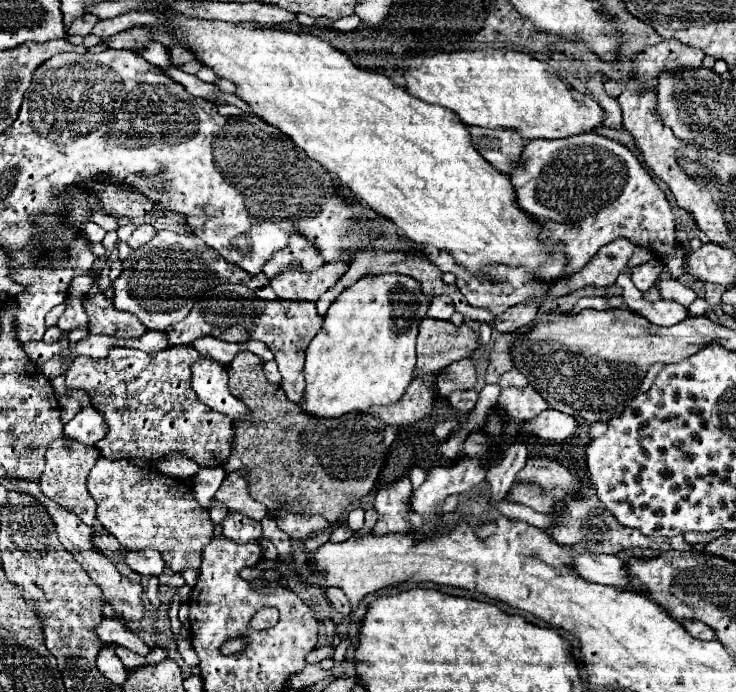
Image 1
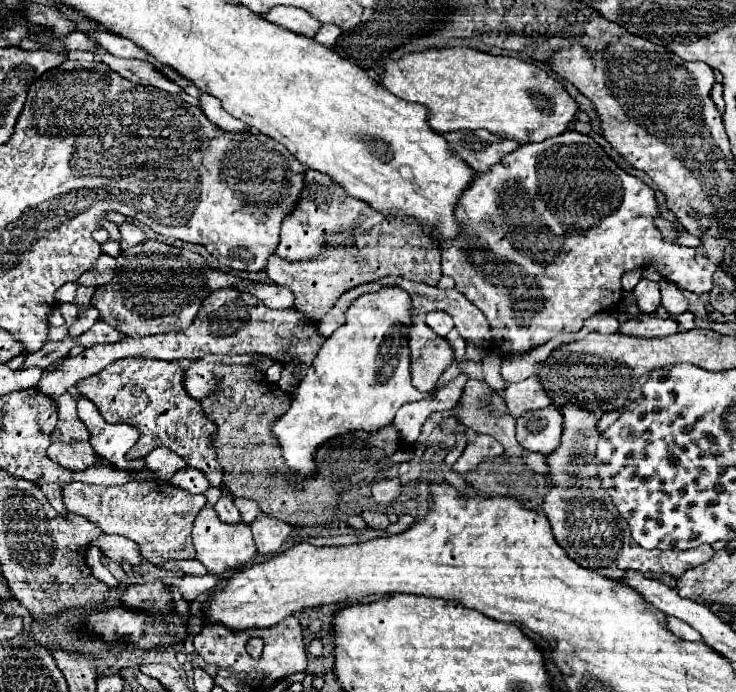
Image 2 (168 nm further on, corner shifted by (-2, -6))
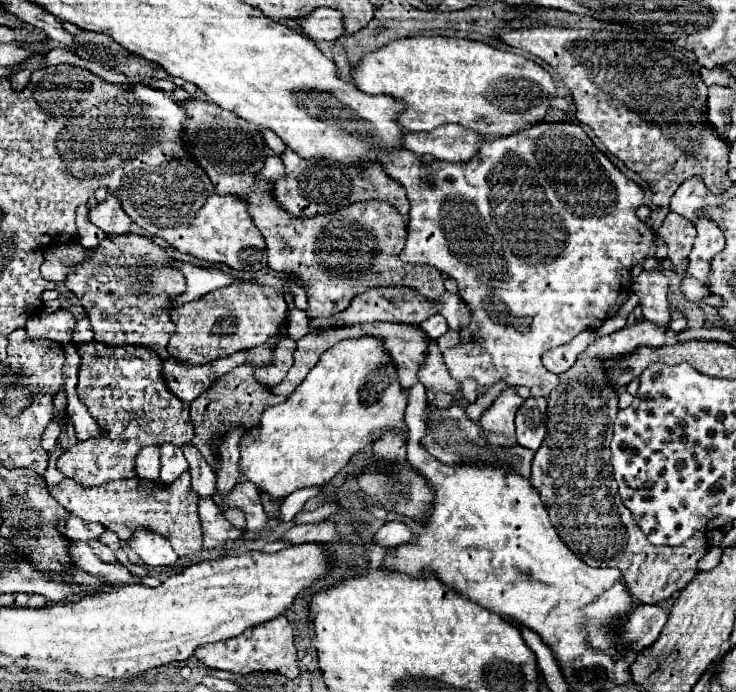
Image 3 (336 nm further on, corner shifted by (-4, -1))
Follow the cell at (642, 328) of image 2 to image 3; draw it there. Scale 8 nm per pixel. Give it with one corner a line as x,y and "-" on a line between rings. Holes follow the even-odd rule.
642,319
596,339
580,353
576,365
560,375
558,387
548,397
548,433
534,455
530,477
560,539
590,567
620,569
628,591
640,603
650,605
684,589
698,573
698,561
710,545
708,539
698,533
680,547
656,547
648,543
632,519
632,513
622,505
610,465
610,439
618,413
618,393
606,385
602,359
632,353
640,345
660,347
676,341
676,333
670,329
660,329

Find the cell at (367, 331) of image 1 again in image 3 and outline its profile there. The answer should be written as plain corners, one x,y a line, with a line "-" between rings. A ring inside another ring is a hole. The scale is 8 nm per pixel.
354,337
340,341
320,355
320,361
284,403
268,407
262,413
259,425
245,432
240,441
240,473
244,473
248,481
256,483
256,487
272,499
284,499
304,487
324,485
342,467
346,467
352,455
372,445
376,437
386,433
386,429
404,429
406,435
406,405
408,393
400,389
396,367
392,365
392,357
384,353
380,337

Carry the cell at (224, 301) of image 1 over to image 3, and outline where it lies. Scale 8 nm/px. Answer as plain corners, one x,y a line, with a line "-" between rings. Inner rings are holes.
238,281
230,287
216,289
196,301
172,309
176,331
170,337
168,351
178,361
188,365
210,363
222,355
232,355
264,343
286,327
288,305
284,295
274,289
262,289
248,281

